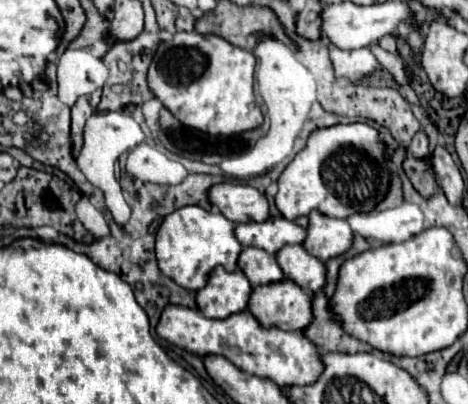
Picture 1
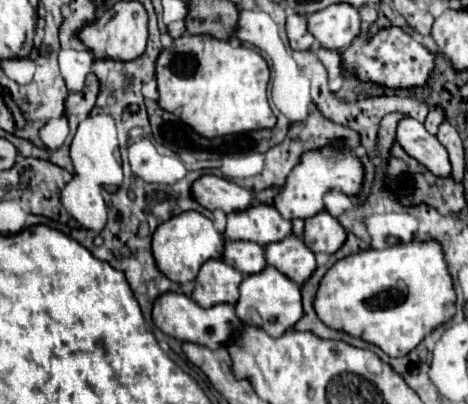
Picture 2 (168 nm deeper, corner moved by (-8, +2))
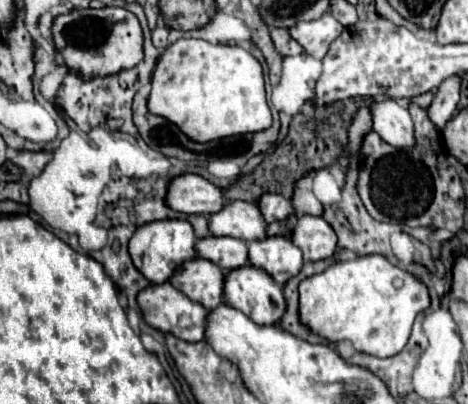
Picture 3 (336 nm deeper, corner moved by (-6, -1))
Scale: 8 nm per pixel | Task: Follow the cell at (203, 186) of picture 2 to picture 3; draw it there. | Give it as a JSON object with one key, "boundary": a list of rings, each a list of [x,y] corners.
{"boundary":[[[182,174],[168,186],[166,204],[186,214],[216,214],[224,208],[224,190],[198,174]]]}

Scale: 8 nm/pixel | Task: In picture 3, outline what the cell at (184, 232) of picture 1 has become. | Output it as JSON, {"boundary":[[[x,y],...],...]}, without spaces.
{"boundary":[[[158,220],[158,222],[150,222],[146,226],[140,226],[134,234],[134,238],[130,238],[130,256],[132,262],[138,270],[142,270],[142,274],[146,274],[146,278],[150,278],[150,282],[154,284],[164,284],[172,278],[174,270],[178,266],[182,266],[188,260],[194,260],[196,254],[196,232],[194,226],[186,220]]]}

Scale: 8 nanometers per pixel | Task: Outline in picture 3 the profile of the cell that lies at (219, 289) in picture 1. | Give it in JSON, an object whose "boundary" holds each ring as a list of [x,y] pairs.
{"boundary":[[[194,258],[194,262],[186,262],[186,266],[170,278],[170,284],[190,300],[214,310],[224,300],[224,280],[226,272],[220,266],[204,258]]]}

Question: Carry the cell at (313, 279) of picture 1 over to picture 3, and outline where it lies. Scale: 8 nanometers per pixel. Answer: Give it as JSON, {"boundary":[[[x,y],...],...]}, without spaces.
{"boundary":[[[270,236],[266,242],[250,242],[248,256],[252,266],[266,270],[280,286],[294,278],[304,264],[302,250],[284,236]]]}

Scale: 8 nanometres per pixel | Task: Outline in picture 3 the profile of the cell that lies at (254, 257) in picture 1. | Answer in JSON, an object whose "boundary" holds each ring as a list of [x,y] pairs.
{"boundary":[[[200,238],[198,254],[224,270],[236,270],[248,264],[248,244],[238,238]]]}

